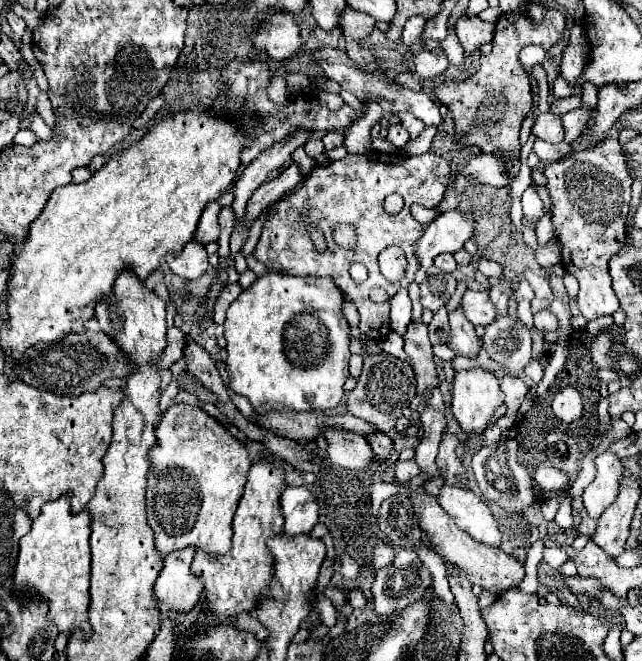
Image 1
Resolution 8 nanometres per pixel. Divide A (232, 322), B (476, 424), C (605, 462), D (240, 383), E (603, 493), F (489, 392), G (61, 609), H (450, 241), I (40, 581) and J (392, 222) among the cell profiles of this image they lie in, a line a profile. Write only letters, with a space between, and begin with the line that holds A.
A D
B F
C E
G I
H
J

